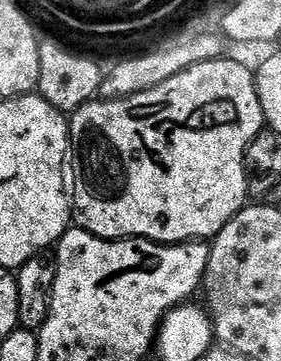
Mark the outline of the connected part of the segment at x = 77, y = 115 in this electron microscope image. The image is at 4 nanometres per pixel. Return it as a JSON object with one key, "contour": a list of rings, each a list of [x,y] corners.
{"contour":[[[230,57],[193,65],[193,69],[185,69],[185,73],[177,73],[177,77],[169,77],[165,85],[157,85],[157,89],[137,93],[128,99],[99,97],[81,105],[69,115],[69,171],[70,174],[71,171],[75,174],[75,183],[73,179],[74,226],[88,231],[91,235],[96,235],[98,239],[148,239],[150,243],[164,245],[214,240],[215,236],[221,233],[221,229],[225,229],[225,225],[229,225],[232,217],[248,202],[247,150],[264,127],[263,110],[261,101],[257,97],[252,68],[249,69],[245,64],[238,63]]]}

